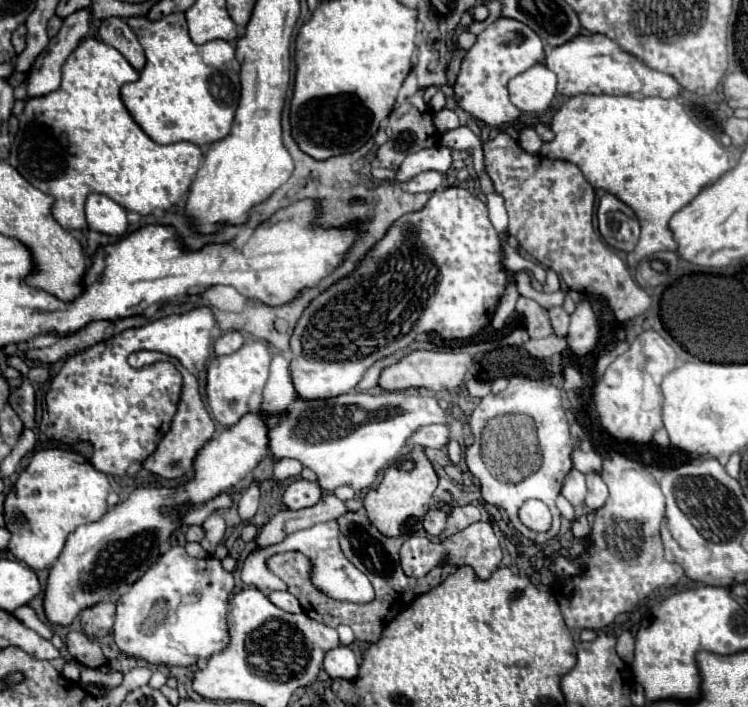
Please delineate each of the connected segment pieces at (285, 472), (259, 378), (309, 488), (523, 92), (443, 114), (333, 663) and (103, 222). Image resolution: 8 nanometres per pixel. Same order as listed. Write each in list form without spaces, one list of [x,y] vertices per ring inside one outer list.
[[[281,459],[275,467],[273,467],[273,479],[275,481],[283,481],[283,479],[289,479],[289,477],[297,477],[301,473],[301,463],[295,461],[295,459]]]
[[[263,341],[245,343],[239,351],[231,355],[211,359],[207,367],[205,395],[207,395],[207,403],[211,407],[215,421],[219,421],[223,427],[231,427],[243,415],[255,413],[259,409],[263,387],[269,373],[269,363],[271,363],[271,353]]]
[[[297,479],[287,487],[287,491],[283,495],[283,503],[289,509],[305,509],[305,507],[313,507],[321,499],[321,495],[323,495],[323,491],[321,491],[319,483]]]
[[[543,63],[533,65],[509,81],[511,103],[525,113],[541,113],[551,105],[555,85],[557,79],[551,69],[547,69]]]
[[[441,109],[439,113],[433,115],[433,123],[435,123],[439,133],[445,133],[445,131],[451,131],[451,129],[459,127],[459,117],[451,109]]]
[[[339,645],[335,649],[331,649],[327,655],[325,655],[325,663],[323,663],[323,669],[327,671],[329,677],[337,679],[355,679],[357,677],[357,659],[355,659],[355,653],[345,647],[345,645]]]
[[[91,193],[87,197],[85,215],[87,215],[87,225],[93,231],[113,237],[123,235],[127,231],[125,209],[101,193]]]

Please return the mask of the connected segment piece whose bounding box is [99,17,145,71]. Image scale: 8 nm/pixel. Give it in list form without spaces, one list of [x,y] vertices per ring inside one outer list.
[[[109,17],[101,23],[99,27],[99,37],[115,47],[117,51],[123,53],[123,57],[133,65],[133,69],[141,71],[145,67],[145,53],[139,45],[139,39],[137,35],[129,29],[127,21],[119,19],[119,17]]]

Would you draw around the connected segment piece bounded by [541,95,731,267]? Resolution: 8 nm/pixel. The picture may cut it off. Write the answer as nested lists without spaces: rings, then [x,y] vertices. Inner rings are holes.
[[[575,95],[551,117],[549,129],[555,133],[555,137],[543,143],[543,157],[575,163],[583,171],[585,179],[593,185],[593,189],[603,189],[615,197],[621,197],[621,201],[625,201],[625,205],[635,211],[641,223],[641,239],[635,251],[627,255],[629,267],[637,267],[645,255],[657,251],[675,251],[677,241],[669,229],[669,219],[681,207],[685,207],[703,187],[715,183],[723,173],[731,169],[729,155],[723,145],[715,141],[711,133],[691,117],[687,107],[677,97],[633,99],[627,95]]]

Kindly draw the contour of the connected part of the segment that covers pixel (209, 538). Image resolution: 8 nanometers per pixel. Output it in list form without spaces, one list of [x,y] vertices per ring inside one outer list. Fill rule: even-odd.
[[[213,513],[205,519],[205,523],[201,525],[203,531],[205,531],[205,537],[201,541],[201,547],[207,551],[207,553],[213,553],[215,547],[221,543],[223,535],[225,535],[225,521],[219,513]]]

